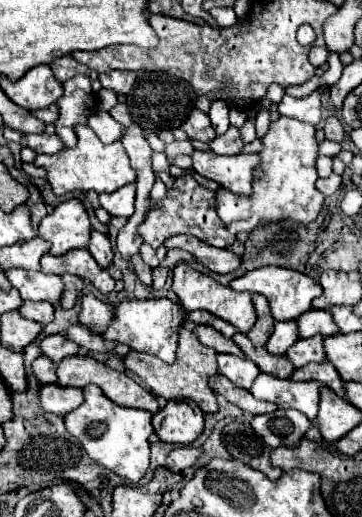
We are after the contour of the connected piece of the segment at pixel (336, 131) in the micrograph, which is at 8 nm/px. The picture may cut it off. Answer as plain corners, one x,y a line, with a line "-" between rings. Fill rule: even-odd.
328,116
324,120
324,134
326,134
326,140
342,142
346,136
346,128
342,126
342,122
336,116

